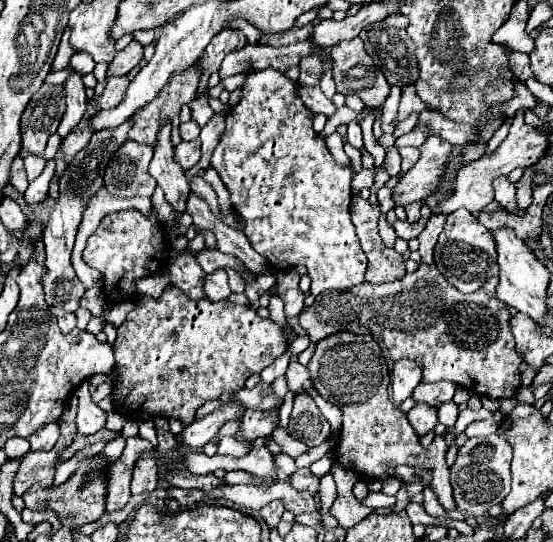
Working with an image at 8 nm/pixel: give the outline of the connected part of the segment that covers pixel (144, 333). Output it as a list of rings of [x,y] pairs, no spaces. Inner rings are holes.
[[[167,286],[159,300],[141,296],[135,308],[127,314],[117,330],[115,350],[115,408],[127,418],[169,418],[175,416],[183,424],[191,424],[195,410],[207,400],[217,400],[223,392],[237,392],[245,386],[251,374],[259,374],[271,366],[275,358],[283,356],[289,348],[289,334],[281,324],[257,316],[249,306],[239,306],[229,300],[211,302],[209,298],[191,300],[179,288]]]

